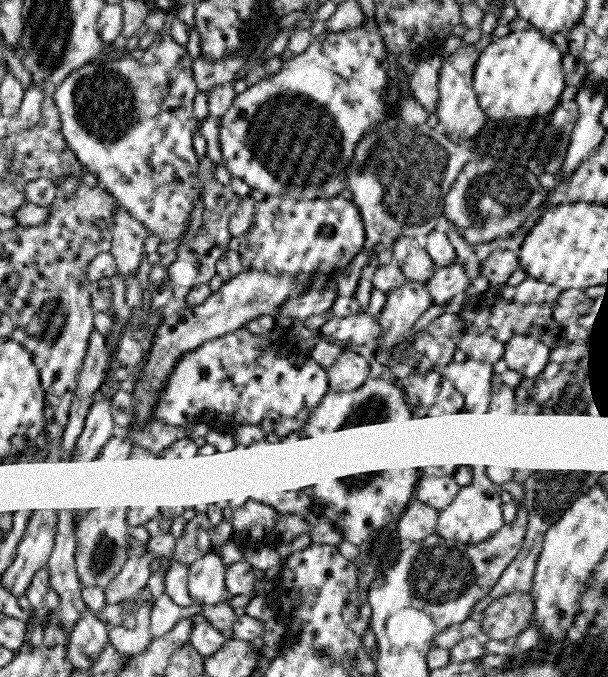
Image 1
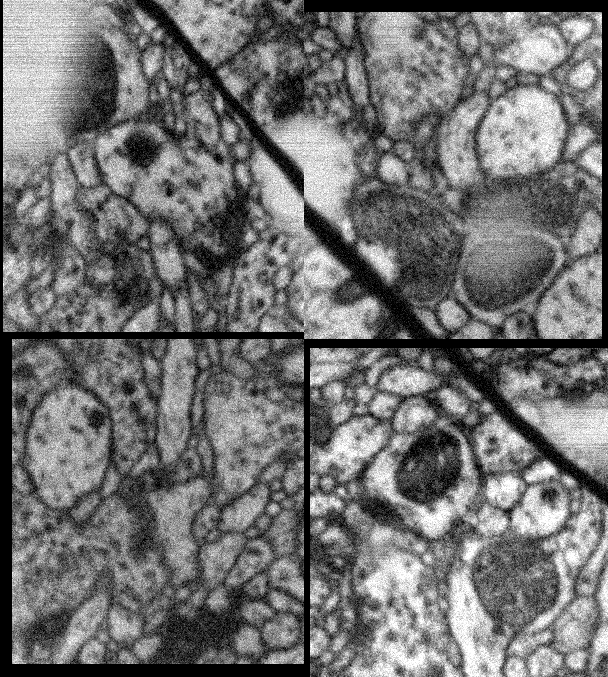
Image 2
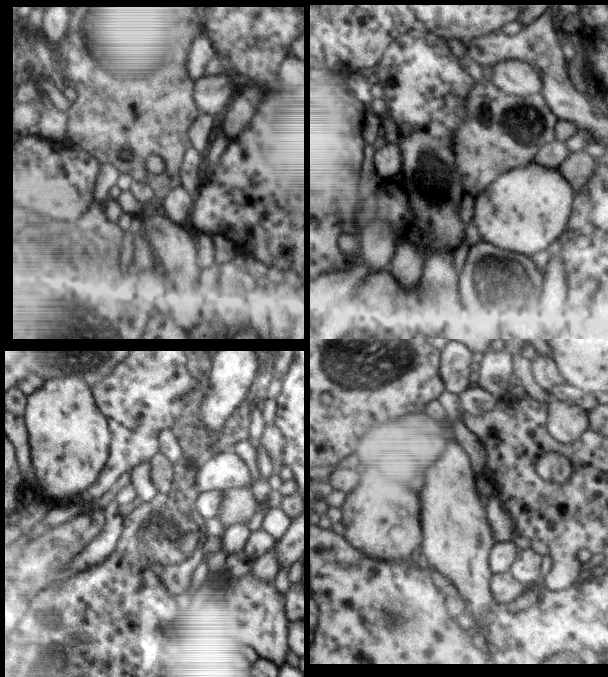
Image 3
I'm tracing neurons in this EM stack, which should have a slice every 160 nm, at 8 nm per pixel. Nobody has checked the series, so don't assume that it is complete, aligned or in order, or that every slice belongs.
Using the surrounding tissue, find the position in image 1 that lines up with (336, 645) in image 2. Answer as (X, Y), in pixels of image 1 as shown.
(254, 632)

